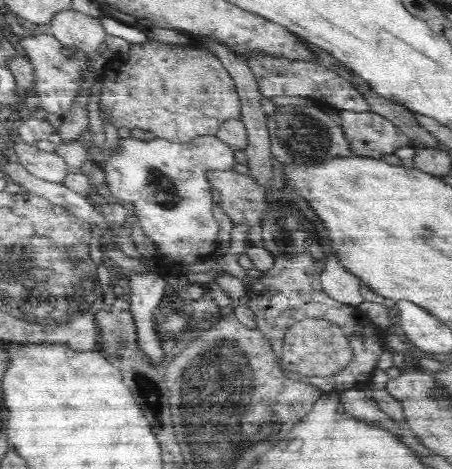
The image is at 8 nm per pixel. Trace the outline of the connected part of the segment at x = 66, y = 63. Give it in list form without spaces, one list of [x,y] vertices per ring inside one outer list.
[[[49,32],[22,39],[21,44],[37,72],[34,85],[36,96],[35,94],[23,95],[25,105],[31,111],[35,105],[42,105],[50,113],[56,113],[63,117],[67,113],[71,99],[75,97],[75,93],[79,89],[77,81],[81,77],[82,70],[90,63],[89,57],[85,57],[81,51],[77,51],[73,56],[65,56],[63,54],[64,45]]]

